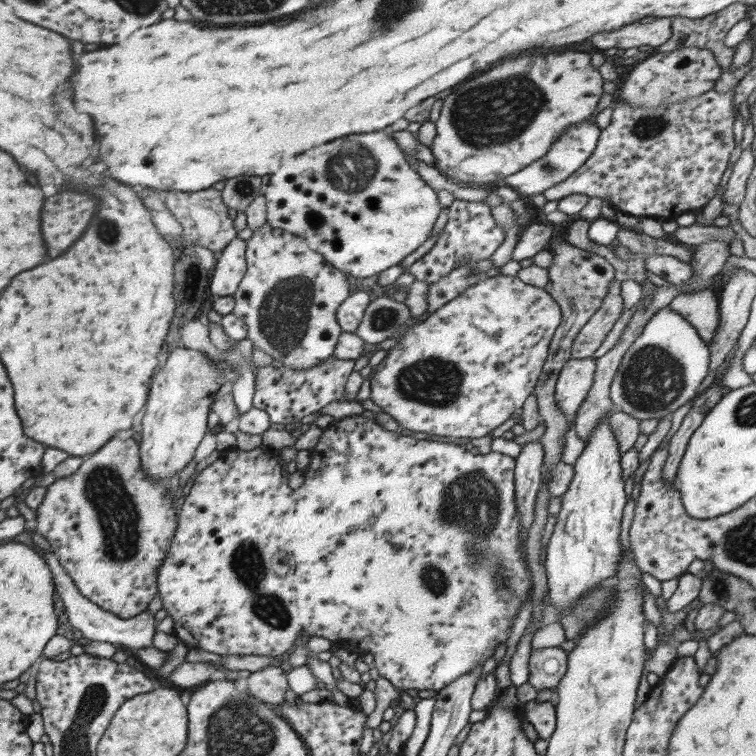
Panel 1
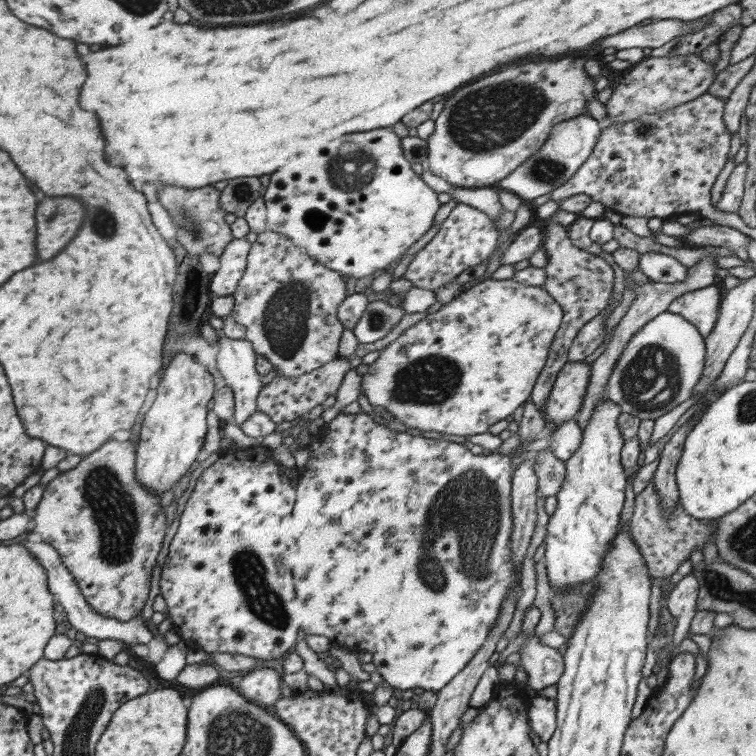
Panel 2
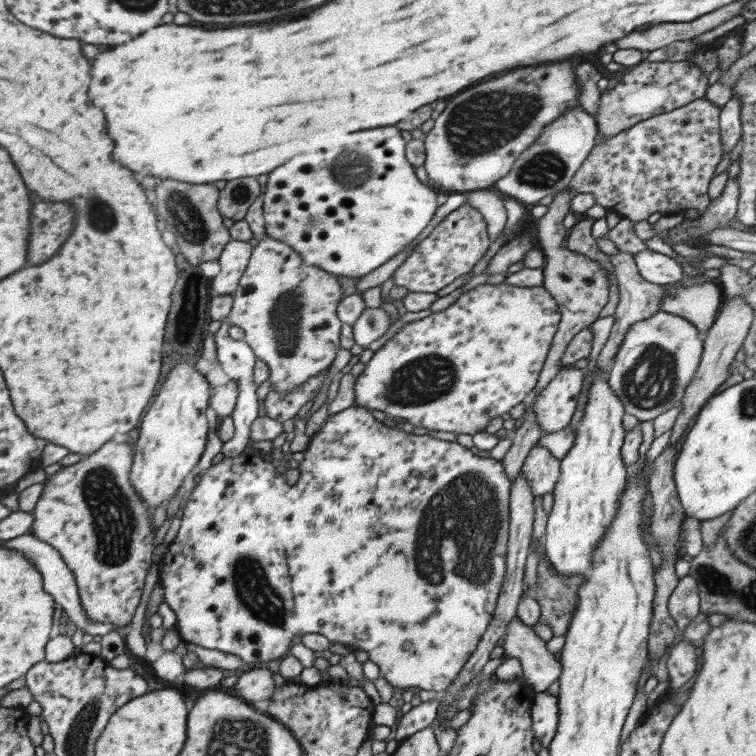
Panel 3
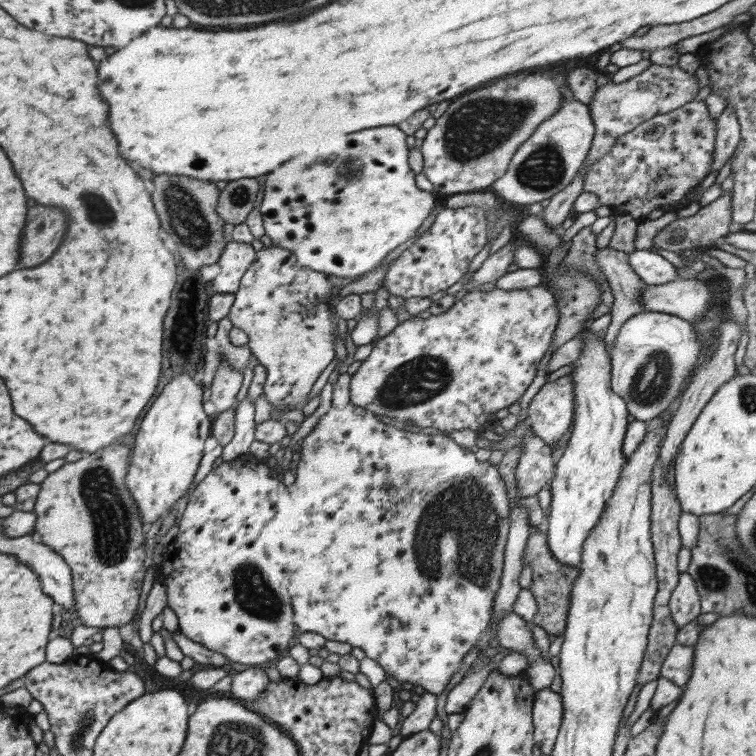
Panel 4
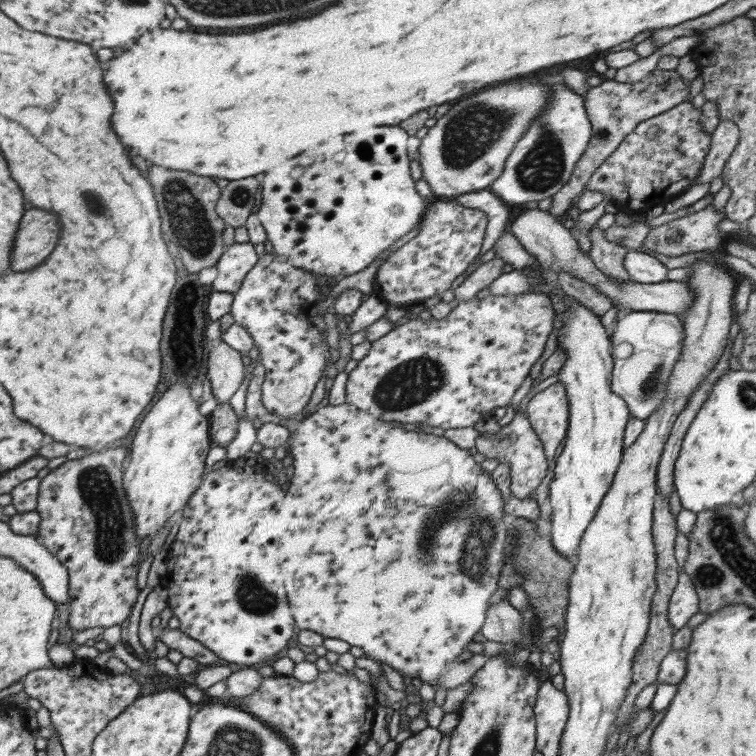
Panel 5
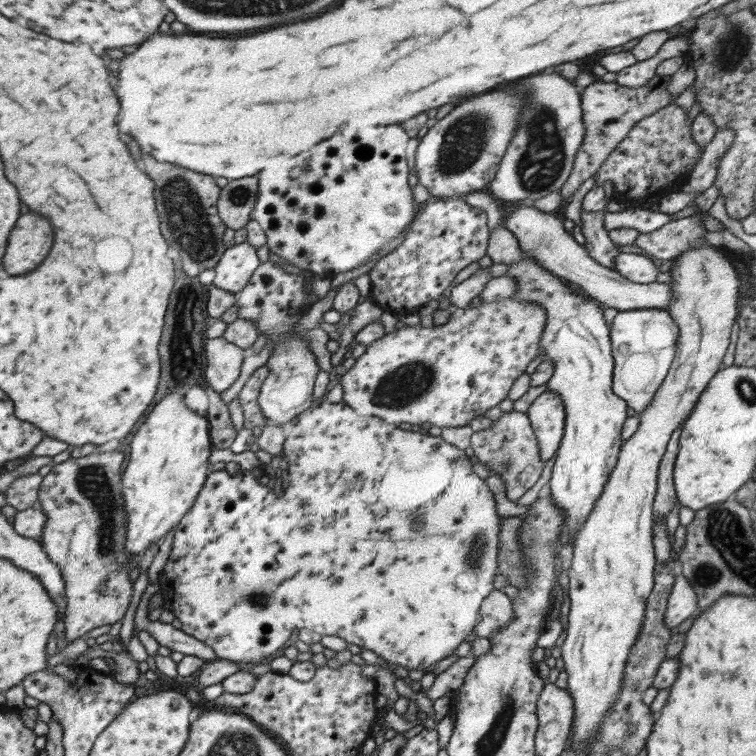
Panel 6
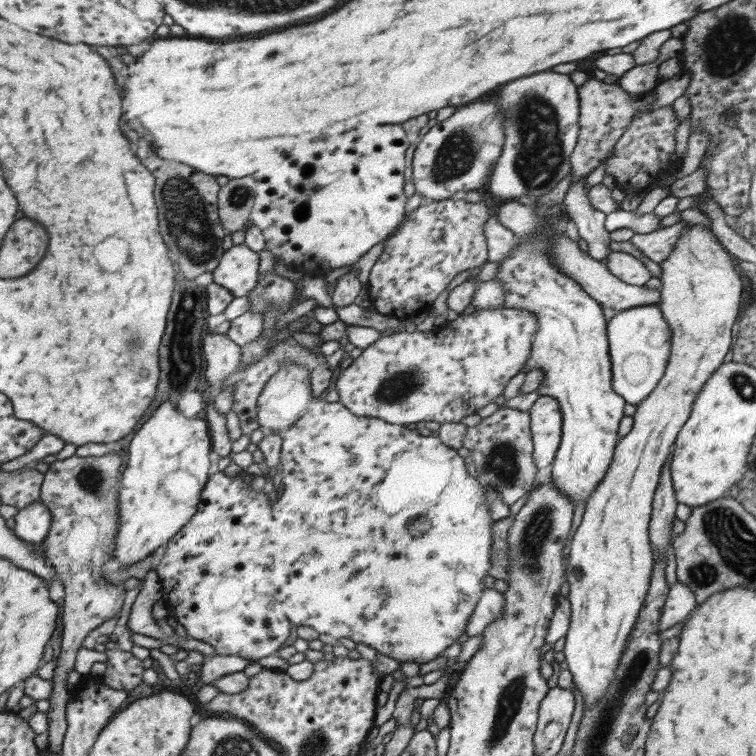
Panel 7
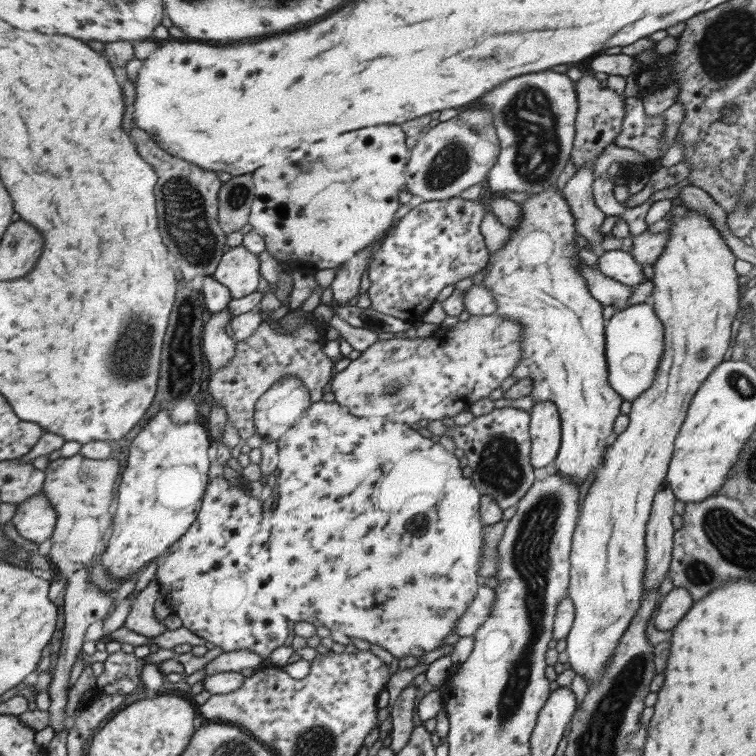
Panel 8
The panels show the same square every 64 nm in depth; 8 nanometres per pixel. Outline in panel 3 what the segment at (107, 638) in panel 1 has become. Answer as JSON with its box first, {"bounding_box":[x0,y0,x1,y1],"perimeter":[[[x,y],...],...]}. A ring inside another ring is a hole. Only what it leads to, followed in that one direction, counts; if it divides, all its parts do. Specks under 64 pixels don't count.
{"bounding_box":[1,533,124,636],"perimeter":[[[26,533],[16,538],[1,541],[2,547],[13,548],[19,550],[29,561],[38,569],[38,572],[42,575],[43,581],[46,582],[46,592],[52,596],[53,600],[60,604],[66,611],[69,619],[84,632],[91,634],[92,636],[104,636],[110,631],[116,631],[119,634],[119,630],[124,626],[116,626],[115,624],[104,624],[103,622],[94,622],[87,617],[84,607],[82,606],[78,587],[75,581],[75,576],[70,570],[70,567],[64,562],[62,555],[51,544],[40,540],[34,534]]]}

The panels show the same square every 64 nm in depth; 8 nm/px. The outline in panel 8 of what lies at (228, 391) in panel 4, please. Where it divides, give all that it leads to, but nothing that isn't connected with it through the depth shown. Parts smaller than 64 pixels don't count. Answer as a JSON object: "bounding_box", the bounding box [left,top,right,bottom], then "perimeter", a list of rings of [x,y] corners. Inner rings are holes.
{"bounding_box":[201,307,236,374],"perimeter":[[[228,307],[218,314],[207,316],[201,338],[201,347],[210,364],[211,374],[214,374],[216,369],[225,367],[234,356],[236,343],[226,333],[226,325],[232,320]]]}

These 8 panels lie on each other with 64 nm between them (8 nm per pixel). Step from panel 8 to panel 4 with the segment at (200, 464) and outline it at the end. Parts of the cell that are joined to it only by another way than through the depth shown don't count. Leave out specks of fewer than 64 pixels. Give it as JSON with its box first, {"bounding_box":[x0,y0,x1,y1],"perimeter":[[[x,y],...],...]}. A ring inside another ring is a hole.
{"bounding_box":[125,374,212,528],"perimeter":[[[178,374],[164,386],[140,422],[125,483],[142,514],[144,528],[176,507],[187,488],[193,487],[192,480],[204,456],[204,442],[211,434],[212,419],[202,408],[203,388],[202,382],[194,382],[190,374]]]}

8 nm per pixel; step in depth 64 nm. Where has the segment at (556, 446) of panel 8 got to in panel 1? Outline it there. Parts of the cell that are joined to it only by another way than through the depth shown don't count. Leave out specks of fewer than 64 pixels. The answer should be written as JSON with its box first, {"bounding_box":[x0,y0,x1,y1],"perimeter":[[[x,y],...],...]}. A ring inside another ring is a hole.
{"bounding_box":[555,358,596,417],"perimeter":[[[571,358],[563,364],[555,388],[555,403],[566,415],[572,417],[584,402],[594,384],[596,359]]]}

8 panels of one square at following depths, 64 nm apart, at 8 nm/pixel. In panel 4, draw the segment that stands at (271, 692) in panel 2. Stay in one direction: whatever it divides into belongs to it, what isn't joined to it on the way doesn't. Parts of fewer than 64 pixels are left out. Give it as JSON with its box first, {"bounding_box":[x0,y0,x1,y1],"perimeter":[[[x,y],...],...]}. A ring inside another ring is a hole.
{"bounding_box":[229,666,269,703],"perimeter":[[[250,666],[249,669],[232,676],[229,695],[236,700],[249,703],[256,700],[263,693],[269,682],[264,668],[257,669],[257,666]]]}

